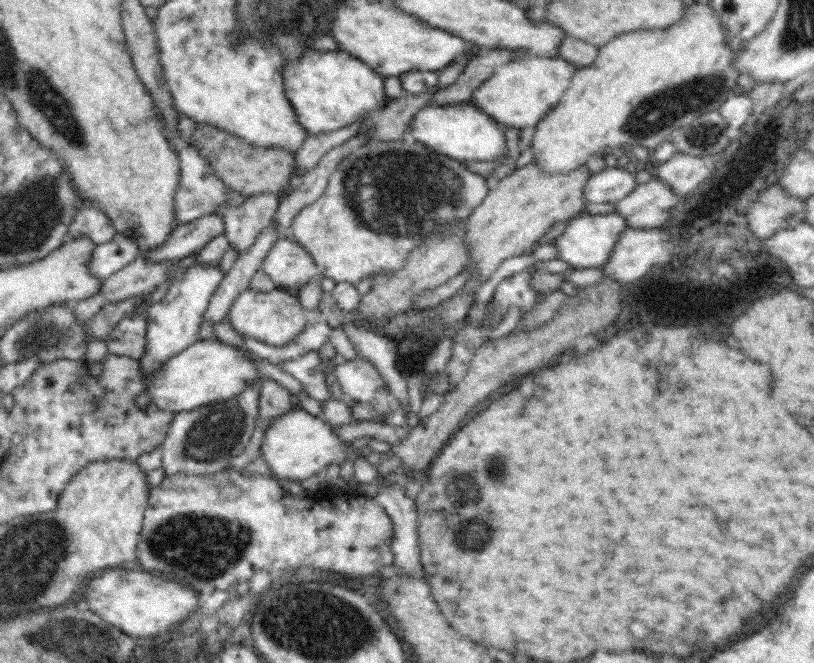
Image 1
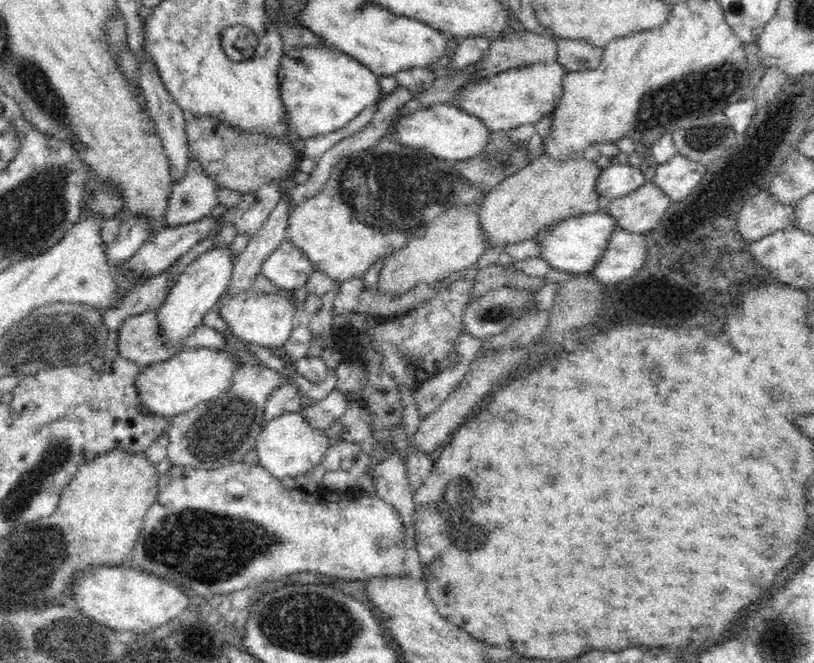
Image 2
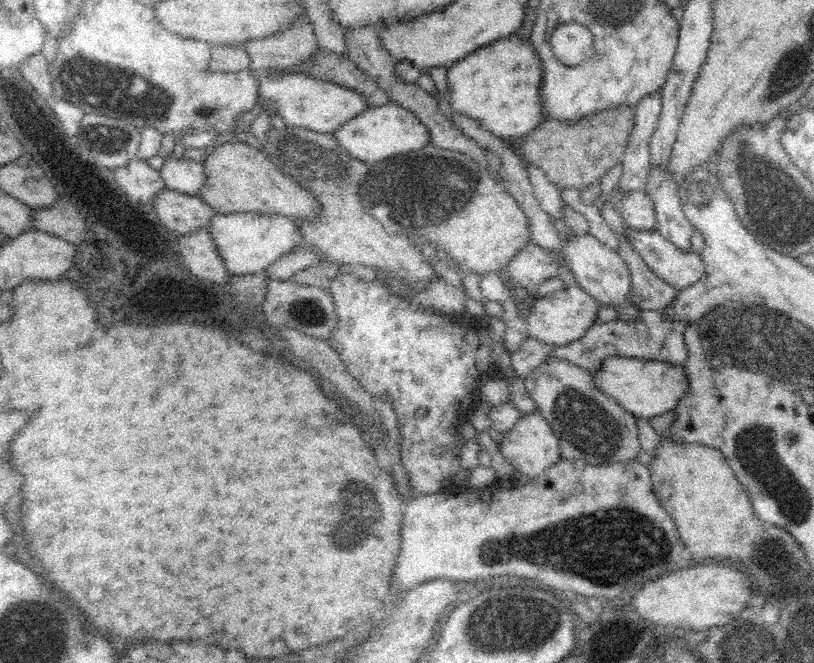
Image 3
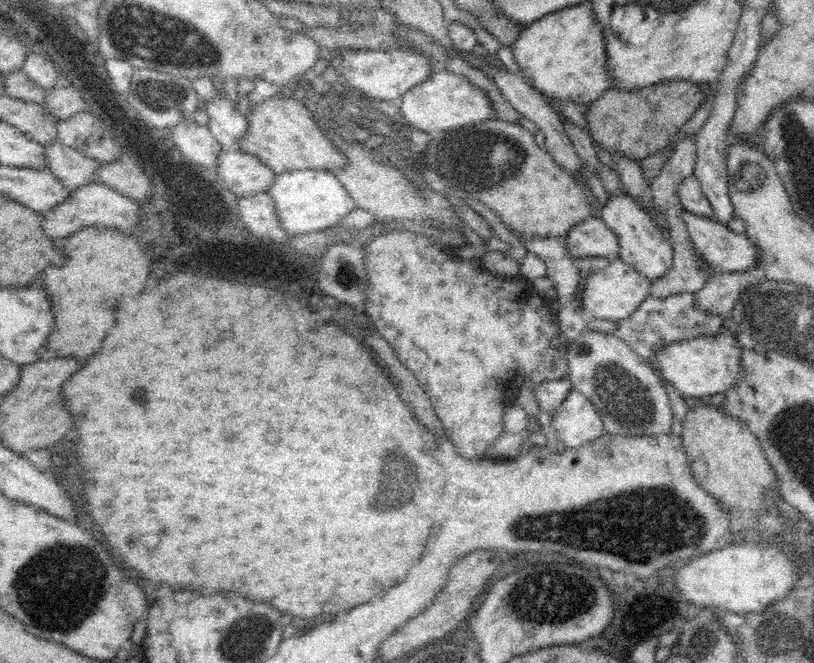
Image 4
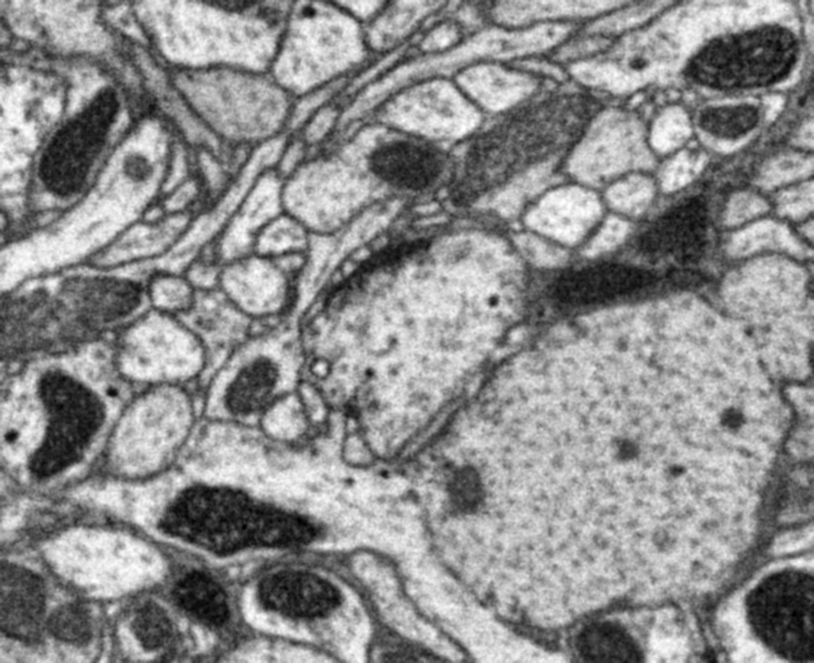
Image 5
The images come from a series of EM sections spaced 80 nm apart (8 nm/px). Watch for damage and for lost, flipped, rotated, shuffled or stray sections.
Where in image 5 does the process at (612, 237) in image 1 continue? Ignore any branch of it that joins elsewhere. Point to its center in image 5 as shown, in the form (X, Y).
(567, 215)

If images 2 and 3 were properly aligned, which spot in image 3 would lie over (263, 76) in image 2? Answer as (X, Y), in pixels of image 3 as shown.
(550, 76)

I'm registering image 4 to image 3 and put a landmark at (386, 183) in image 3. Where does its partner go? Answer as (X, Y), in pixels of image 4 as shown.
(438, 151)

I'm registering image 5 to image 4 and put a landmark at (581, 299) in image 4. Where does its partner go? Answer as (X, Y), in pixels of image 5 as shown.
(295, 296)

